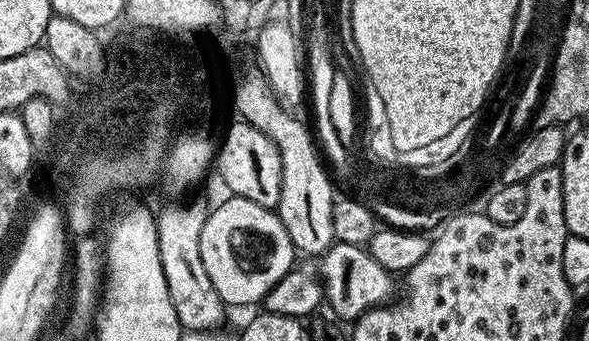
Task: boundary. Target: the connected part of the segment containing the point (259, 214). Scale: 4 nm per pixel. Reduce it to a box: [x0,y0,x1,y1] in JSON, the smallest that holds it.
[196,198,295,308]

